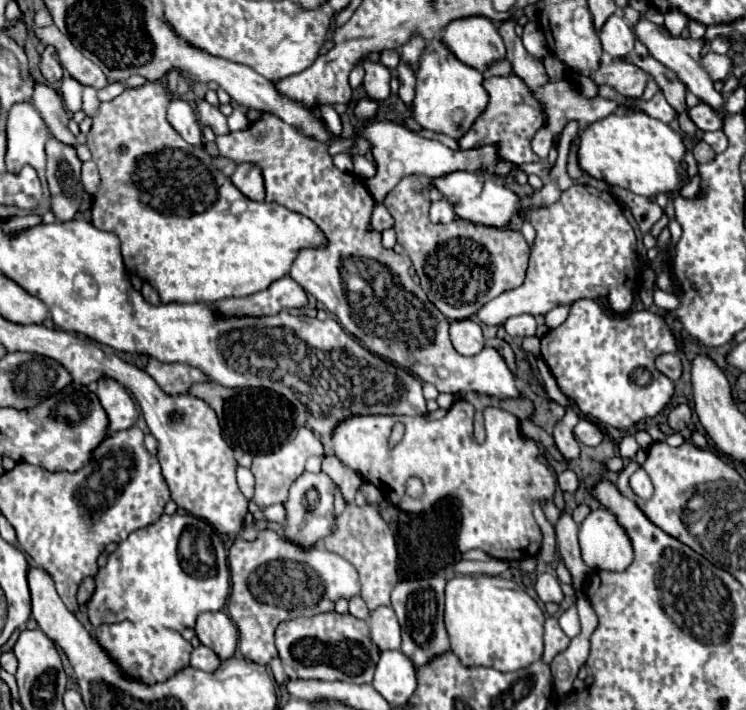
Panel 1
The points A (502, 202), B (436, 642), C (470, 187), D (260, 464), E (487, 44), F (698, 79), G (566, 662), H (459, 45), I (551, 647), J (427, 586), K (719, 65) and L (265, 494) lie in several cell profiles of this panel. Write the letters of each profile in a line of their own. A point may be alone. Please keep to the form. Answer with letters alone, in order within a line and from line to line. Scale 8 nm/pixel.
A C
B J
D L
E H
F
G
I
K

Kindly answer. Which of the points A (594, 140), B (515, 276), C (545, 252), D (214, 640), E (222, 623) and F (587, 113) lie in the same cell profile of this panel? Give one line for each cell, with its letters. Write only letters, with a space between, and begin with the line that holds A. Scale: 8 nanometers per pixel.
A
B
C
D E
F

